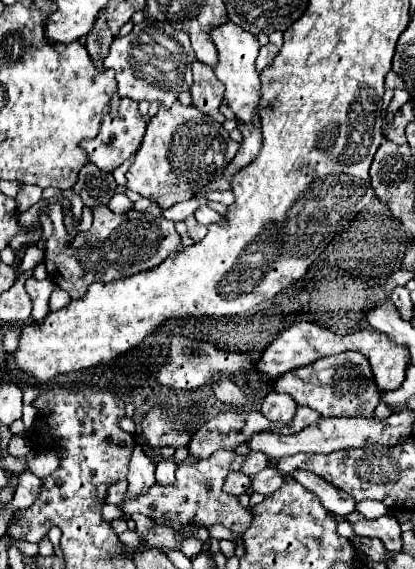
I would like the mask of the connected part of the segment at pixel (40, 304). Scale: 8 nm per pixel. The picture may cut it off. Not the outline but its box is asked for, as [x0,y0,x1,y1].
[25,277,55,321]

